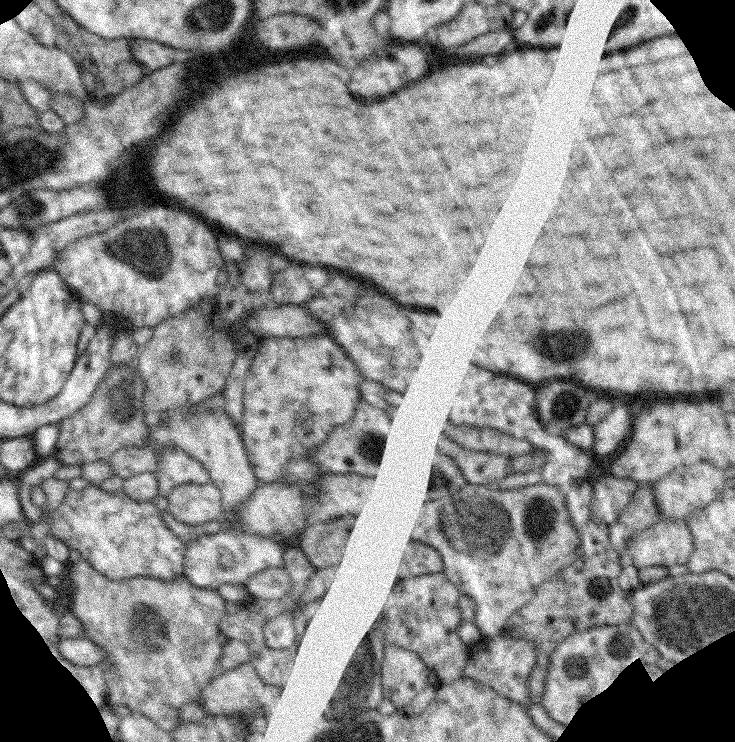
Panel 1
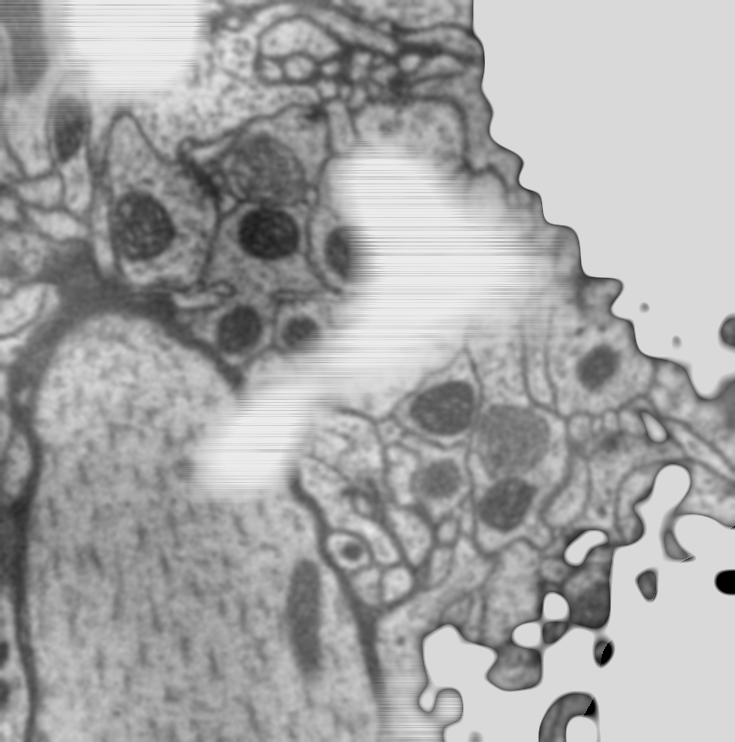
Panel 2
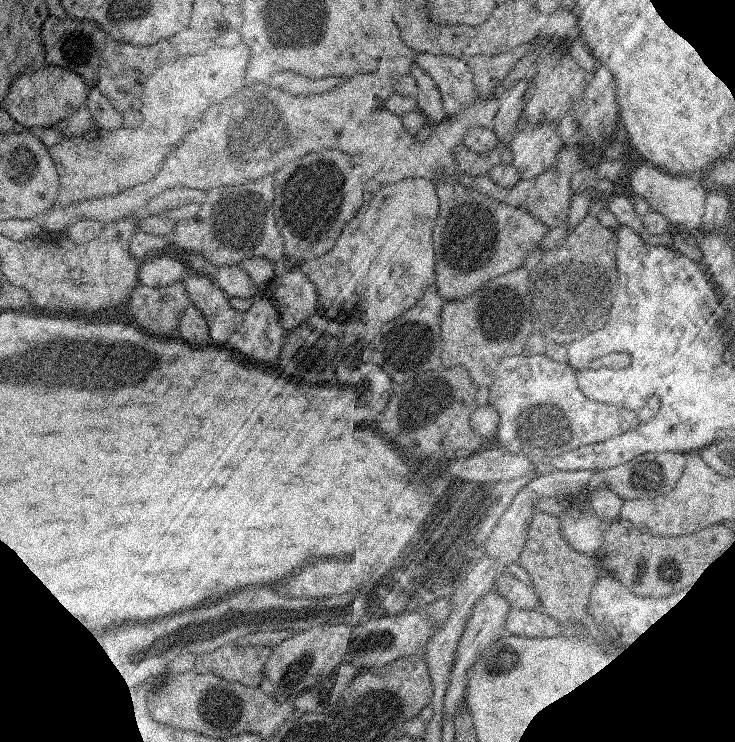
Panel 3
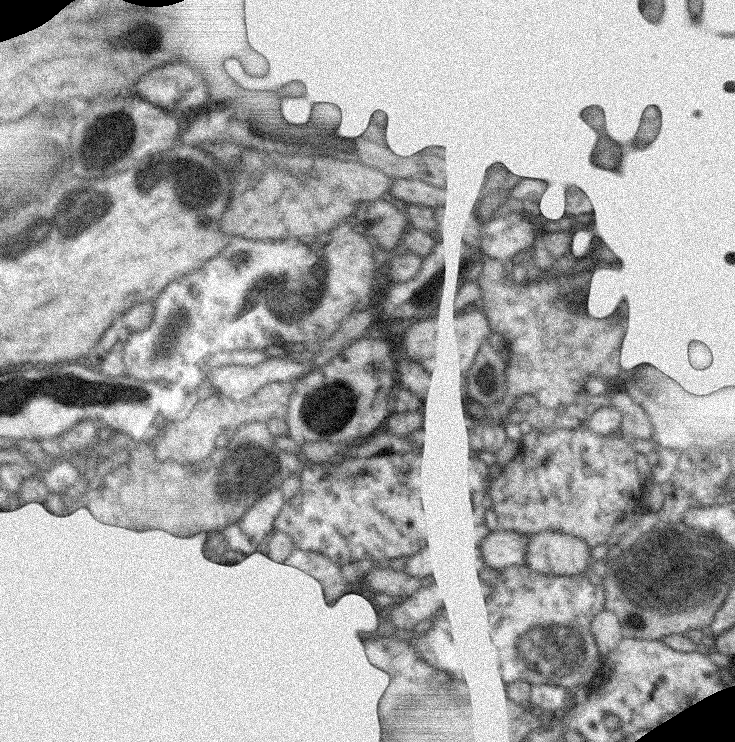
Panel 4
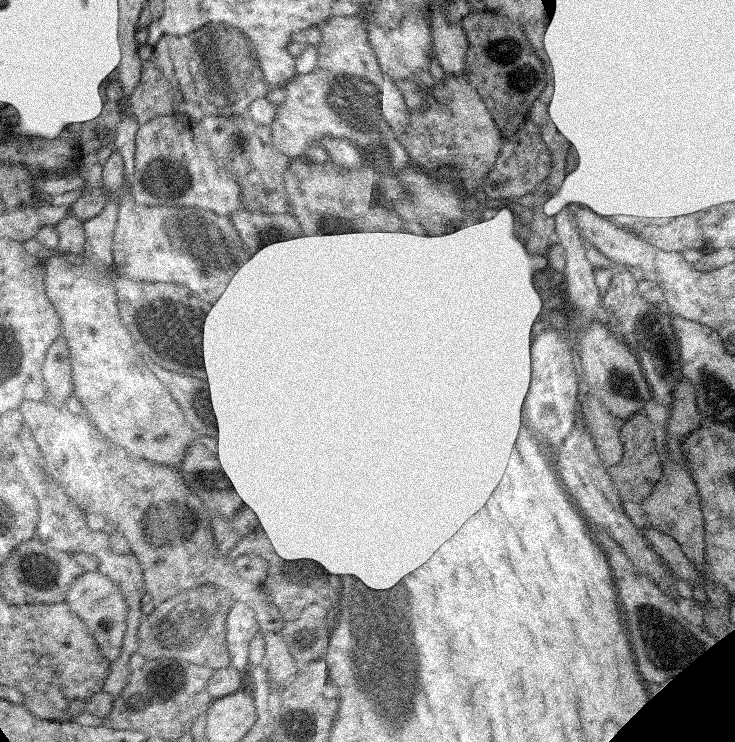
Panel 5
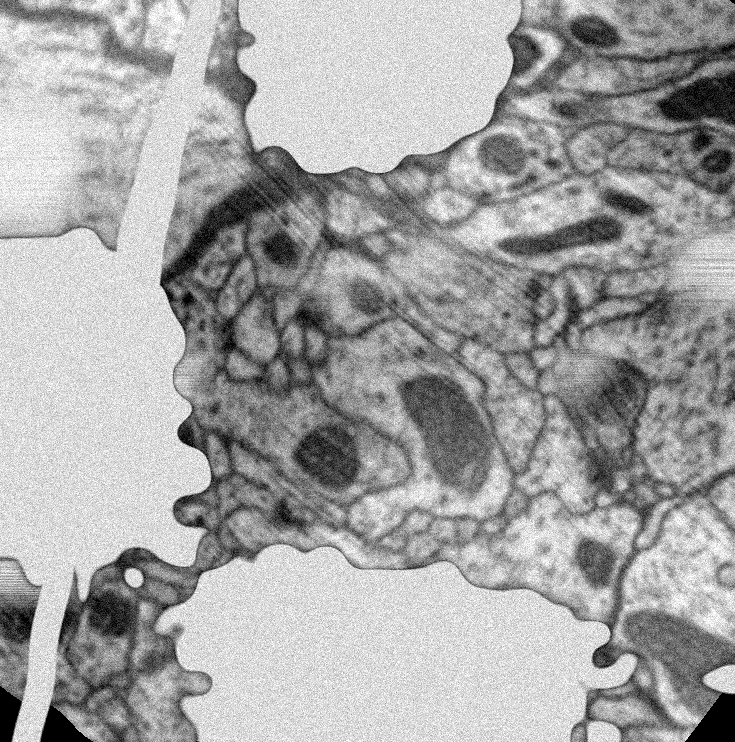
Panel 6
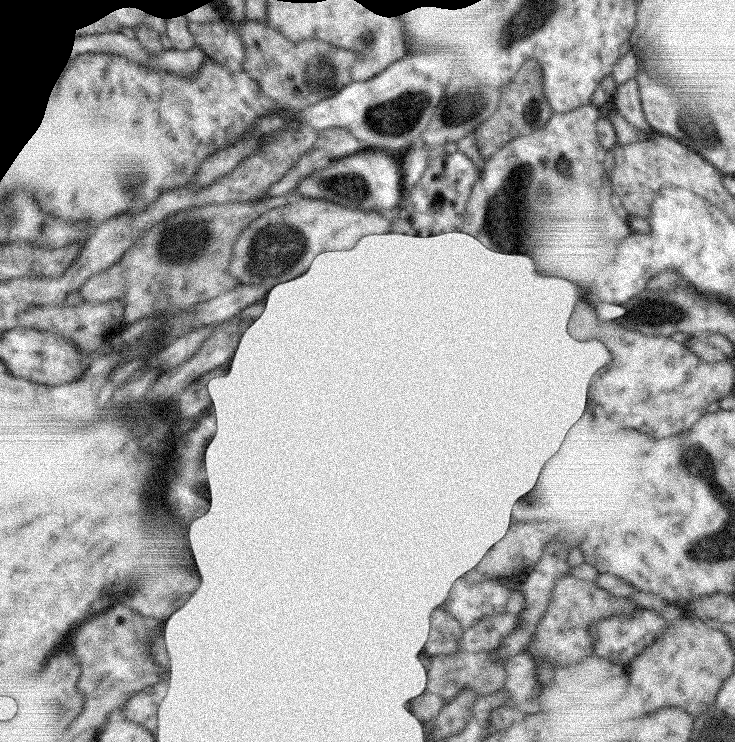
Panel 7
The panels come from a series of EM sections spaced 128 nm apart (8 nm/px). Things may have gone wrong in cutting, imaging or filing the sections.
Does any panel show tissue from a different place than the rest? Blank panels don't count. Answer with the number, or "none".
4

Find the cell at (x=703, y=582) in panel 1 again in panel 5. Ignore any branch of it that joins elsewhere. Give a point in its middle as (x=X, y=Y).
(x=96, y=602)

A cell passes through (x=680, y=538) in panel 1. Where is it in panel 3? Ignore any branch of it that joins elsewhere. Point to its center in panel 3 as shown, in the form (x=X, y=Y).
(x=179, y=92)

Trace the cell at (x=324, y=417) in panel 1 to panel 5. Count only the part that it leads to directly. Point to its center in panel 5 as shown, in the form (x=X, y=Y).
(x=203, y=254)

